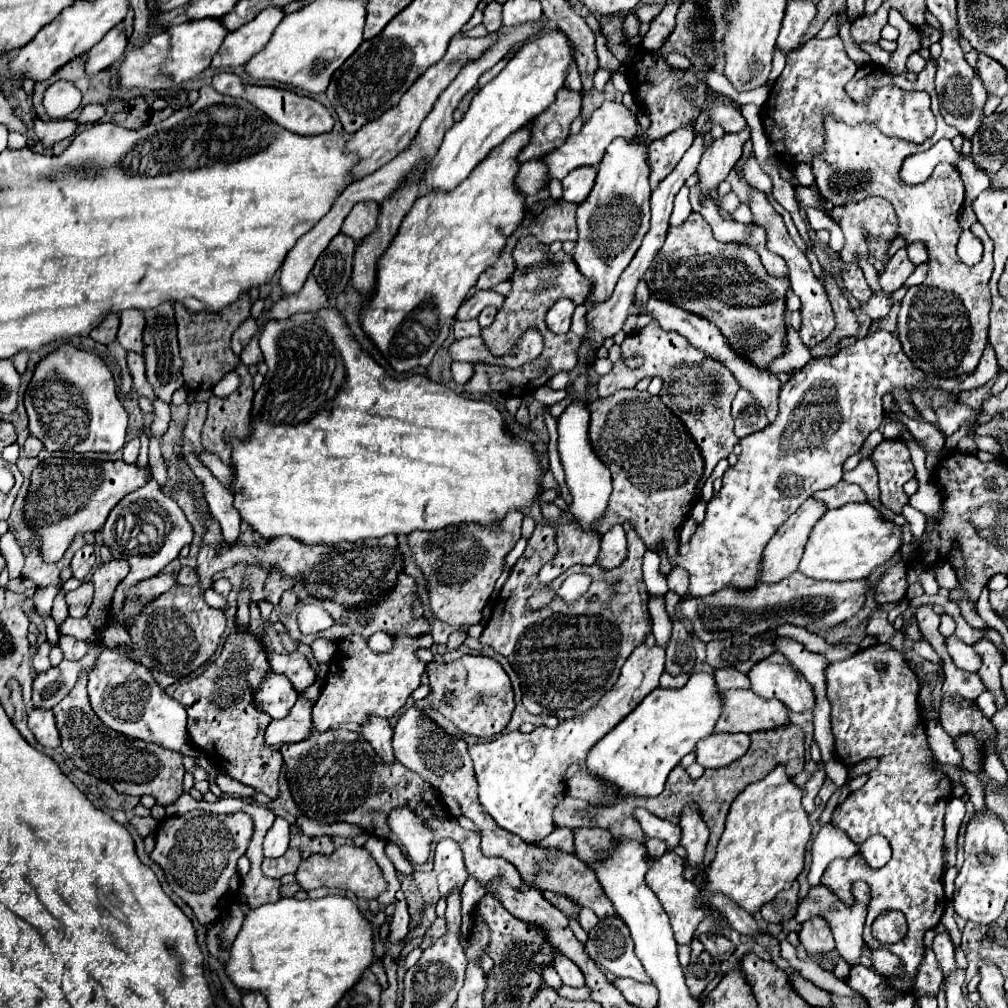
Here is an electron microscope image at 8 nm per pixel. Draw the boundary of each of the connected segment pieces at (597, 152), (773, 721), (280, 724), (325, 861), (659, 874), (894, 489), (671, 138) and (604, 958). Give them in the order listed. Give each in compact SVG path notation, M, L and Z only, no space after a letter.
M603 102L591 114L591 118L583 124L579 134L569 134L569 138L561 144L559 150L549 152L547 156L543 156L543 162L547 164L547 180L563 180L571 170L575 170L579 166L595 166L595 164L599 164L603 154L605 154L605 150L607 150L607 146L617 136L635 138L637 136L637 118L625 104Z
M719 690L719 698L723 700L723 712L715 724L717 734L751 734L757 730L769 730L789 724L787 708L779 700L763 700L751 690Z
M299 696L297 704L291 708L289 716L283 720L271 720L265 732L265 744L281 746L301 742L311 736L311 708L313 704Z
M341 846L329 856L327 854L311 854L309 858L301 860L301 864L295 872L295 878L297 878L297 884L301 886L301 890L305 890L305 892L319 888L319 886L343 888L367 902L375 900L387 888L387 882L383 880L383 874L381 874L377 862L365 848L359 848L359 846Z
M665 852L659 860L655 860L651 864L651 868L645 876L645 884L655 892L655 896L659 898L659 902L663 906L663 910L667 912L667 916L671 920L671 926L673 926L673 932L675 932L677 944L691 944L695 928L699 926L701 920L705 920L709 916L709 912L695 906L699 888L693 882L683 878L683 858L675 852Z
M883 440L875 448L871 460L879 474L883 506L895 514L901 514L903 506L909 502L903 484L915 476L907 446L901 440Z
M679 128L671 132L669 136L655 140L649 144L649 160L651 160L651 188L655 190L663 176L675 168L675 164L683 158L687 148L695 140L695 130L689 128Z
M619 916L599 920L595 930L589 932L585 950L597 962L597 966L603 966L617 978L633 978L647 984L651 982L641 960L633 952L627 924L623 924Z

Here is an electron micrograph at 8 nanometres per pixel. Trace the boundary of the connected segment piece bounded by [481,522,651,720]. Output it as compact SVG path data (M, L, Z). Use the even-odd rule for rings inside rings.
M541 522L535 526L527 550L517 560L509 580L499 592L491 620L481 634L481 644L491 646L511 662L521 680L523 704L531 714L553 714L559 720L567 720L589 710L615 684L629 654L651 634L651 616L647 612L649 594L641 576L641 558L647 548L631 524L623 524L623 528L627 532L627 558L623 564L613 570L603 570L597 564L571 566L549 584L557 590L567 576L575 572L589 574L589 590L573 604L555 598L539 612L525 608L527 596L537 590L541 560L555 556L553 528Z

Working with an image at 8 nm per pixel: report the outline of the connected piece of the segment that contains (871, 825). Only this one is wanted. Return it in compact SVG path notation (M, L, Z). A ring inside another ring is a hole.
M875 644L875 646L859 650L855 656L847 658L847 660L829 664L825 670L825 676L827 676L827 698L831 702L831 726L833 726L833 736L835 736L835 756L845 766L855 766L867 758L879 758L879 766L869 772L869 780L865 782L865 786L859 788L857 792L851 792L845 798L845 802L841 802L833 810L833 824L837 828L841 828L849 836L849 840L853 840L855 844L861 844L865 838L869 838L873 834L887 836L891 842L891 848L893 848L893 856L891 856L889 864L885 864L879 870L869 868L861 854L855 854L849 860L835 858L827 866L821 882L827 888L831 888L839 896L839 900L847 906L853 906L851 884L855 880L865 880L871 886L871 902L869 902L869 914L867 914L867 922L865 922L865 930L863 930L863 940L871 948L887 948L903 962L905 978L893 980L889 984L895 988L897 994L909 994L913 990L913 980L917 976L917 970L919 970L919 966L923 962L923 954L925 954L923 934L941 922L943 900L947 900L943 894L943 882L941 882L943 866L945 866L943 864L943 850L945 850L943 848L943 812L945 812L945 804L951 796L953 782L941 770L935 768L937 760L927 744L925 722L919 716L919 704L917 704L919 684L917 684L915 674L911 672L911 668L905 662L901 662L901 654L891 650L887 644ZM877 660L889 662L887 672L879 674L875 670ZM887 910L905 912L905 918L909 924L909 932L897 944L883 944L871 936L871 926L873 926L875 918Z

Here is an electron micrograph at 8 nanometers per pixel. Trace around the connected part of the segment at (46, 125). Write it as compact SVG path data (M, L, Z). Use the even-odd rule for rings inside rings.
M35 120L35 134L37 134L37 140L43 142L43 146L53 146L55 142L59 140L65 140L69 138L75 128L79 126L77 120L49 120L49 122L43 122L43 120Z

